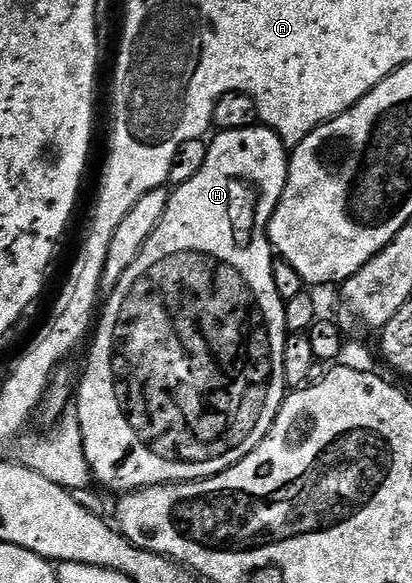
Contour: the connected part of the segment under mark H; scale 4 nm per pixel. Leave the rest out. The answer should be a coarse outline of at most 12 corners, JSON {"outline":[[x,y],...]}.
{"outline":[[217,132],[104,297],[92,479],[206,480],[287,395],[290,153]]}

